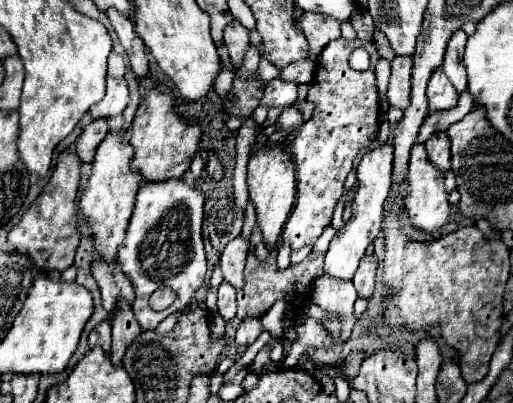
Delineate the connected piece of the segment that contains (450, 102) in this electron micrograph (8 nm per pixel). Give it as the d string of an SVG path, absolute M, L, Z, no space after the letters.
M437 68L429 80L427 98L429 98L429 112L449 110L449 108L457 106L459 94L455 92L453 84L449 82L449 78L445 76L445 72L441 68Z

